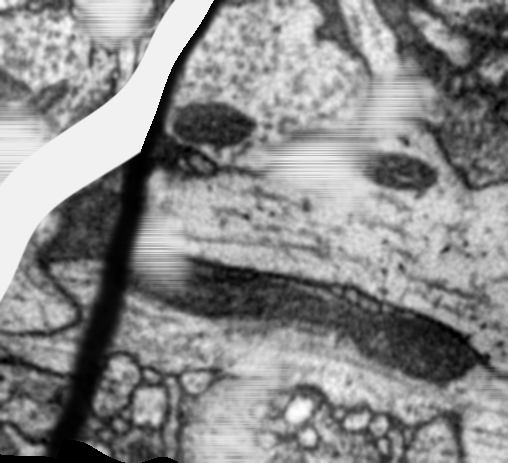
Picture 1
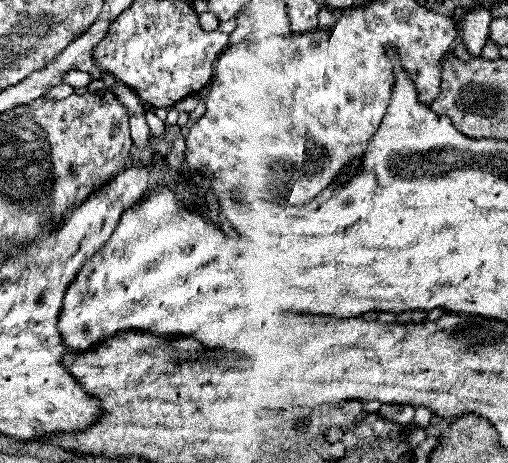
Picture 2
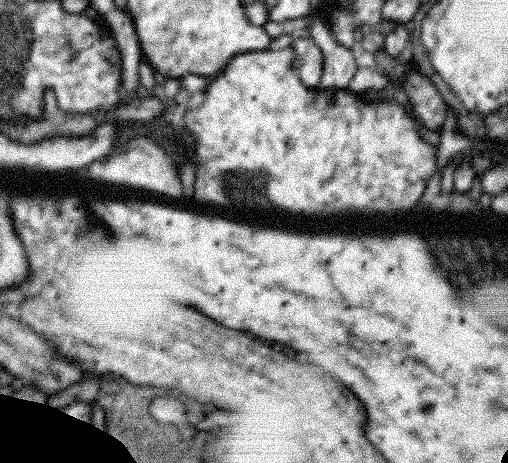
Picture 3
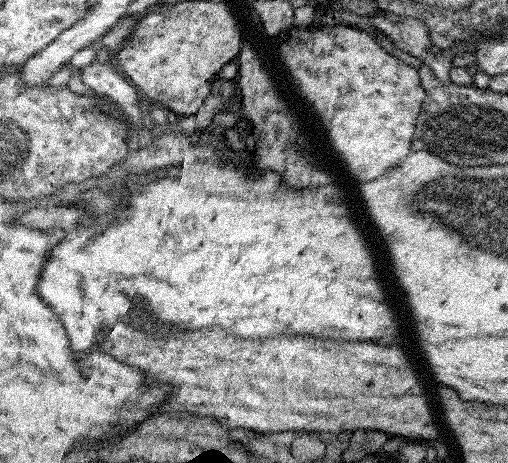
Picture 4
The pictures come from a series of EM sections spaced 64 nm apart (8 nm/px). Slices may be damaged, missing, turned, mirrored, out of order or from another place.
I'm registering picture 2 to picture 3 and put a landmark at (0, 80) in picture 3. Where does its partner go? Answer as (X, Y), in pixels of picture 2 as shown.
(25, 174)

